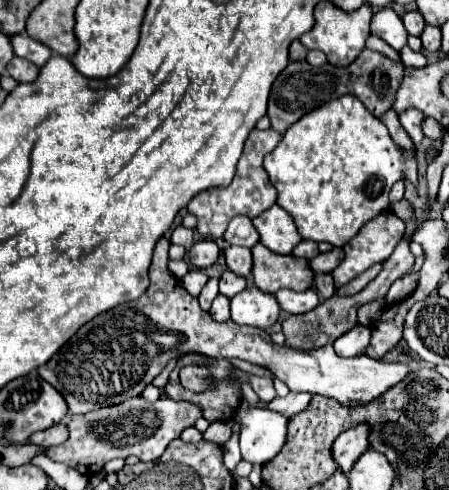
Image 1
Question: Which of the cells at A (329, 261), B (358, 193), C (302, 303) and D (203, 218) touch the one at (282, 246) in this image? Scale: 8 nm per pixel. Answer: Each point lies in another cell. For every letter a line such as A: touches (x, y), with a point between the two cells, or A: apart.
A: apart
B: touches (292, 218)
C: apart
D: touches (264, 211)

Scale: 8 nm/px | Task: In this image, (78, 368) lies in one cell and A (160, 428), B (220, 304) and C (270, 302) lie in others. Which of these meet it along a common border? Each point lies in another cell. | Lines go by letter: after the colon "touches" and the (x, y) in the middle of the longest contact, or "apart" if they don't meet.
A: touches (105, 405)
B: touches (217, 320)
C: touches (246, 325)

